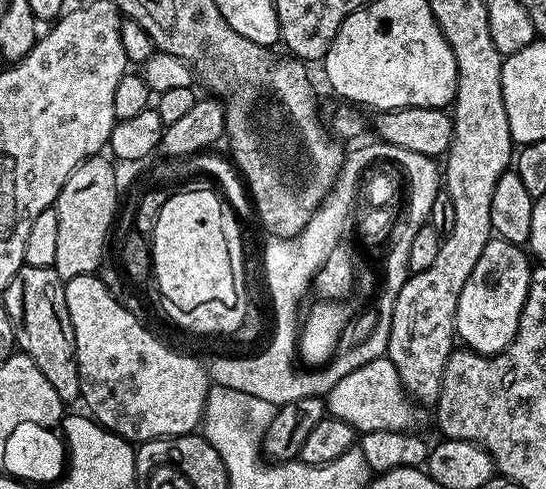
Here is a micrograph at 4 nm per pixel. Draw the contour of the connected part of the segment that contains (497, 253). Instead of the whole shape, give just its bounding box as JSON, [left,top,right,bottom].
[455,238,530,355]

